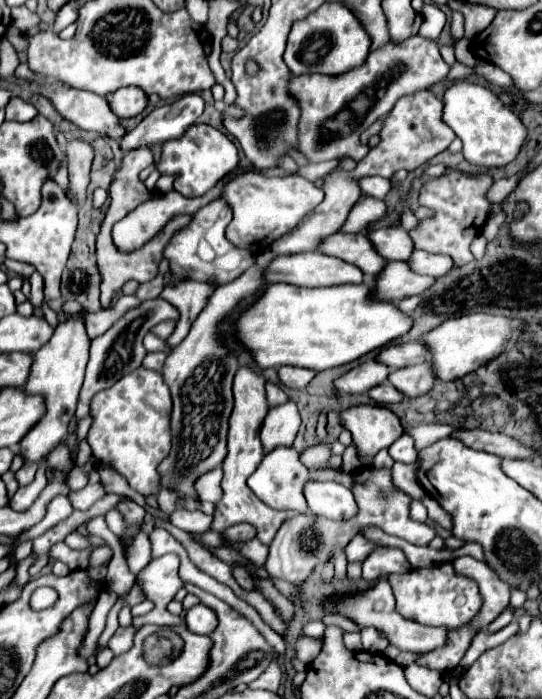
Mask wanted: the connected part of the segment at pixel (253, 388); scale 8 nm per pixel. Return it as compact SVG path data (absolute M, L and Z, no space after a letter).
M240 368L234 376L234 384L232 384L232 392L234 392L234 410L230 416L230 432L228 432L228 456L222 464L224 470L224 478L222 478L222 490L224 496L222 500L216 504L216 514L214 514L214 522L212 522L210 530L223 532L226 528L234 526L234 524L252 524L256 528L256 538L262 544L272 542L276 530L280 528L280 524L294 516L294 514L284 514L280 510L272 510L270 506L264 506L264 502L260 502L246 486L248 476L258 468L258 464L262 462L264 454L262 454L262 444L260 444L260 426L262 420L268 412L266 406L266 396L264 396L264 378L258 376L252 368Z

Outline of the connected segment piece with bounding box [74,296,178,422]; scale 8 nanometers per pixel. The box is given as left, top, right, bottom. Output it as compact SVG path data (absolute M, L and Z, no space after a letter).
M160 296L154 300L144 300L140 306L128 310L110 330L108 334L102 334L98 338L92 340L90 346L90 362L86 368L86 380L82 384L80 390L80 398L78 398L78 408L76 408L76 422L80 422L82 418L86 418L90 414L90 400L96 392L112 386L116 380L120 380L124 374L132 372L134 368L138 368L142 364L142 358L146 356L146 350L142 346L142 332L148 332L152 326L164 322L164 320L178 320L178 310L162 300Z

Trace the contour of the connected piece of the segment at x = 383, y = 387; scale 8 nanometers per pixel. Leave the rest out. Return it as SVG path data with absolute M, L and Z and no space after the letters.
M386 380L386 382L382 382L382 384L378 384L378 386L374 386L370 392L368 392L368 396L370 396L370 400L372 402L376 402L376 404L392 404L392 402L400 402L404 396L400 394L400 392L396 392L396 388Z

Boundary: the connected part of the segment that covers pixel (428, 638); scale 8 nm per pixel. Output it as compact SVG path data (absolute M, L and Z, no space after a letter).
M382 578L372 590L368 590L366 594L354 594L354 598L344 598L340 602L334 602L332 606L328 606L330 612L338 612L342 616L352 618L354 622L358 622L362 628L366 626L374 626L378 628L388 640L390 644L394 644L400 650L410 650L410 652L430 652L436 648L442 648L448 642L448 634L450 630L446 626L440 628L432 628L432 626L424 626L424 624L416 624L412 620L406 620L404 616L400 616L394 610L394 596L392 596L392 588L390 584Z

